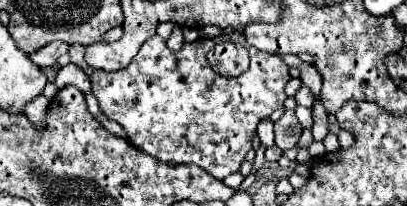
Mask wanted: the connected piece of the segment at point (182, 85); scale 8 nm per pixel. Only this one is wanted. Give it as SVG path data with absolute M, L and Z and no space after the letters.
M239 34L220 35L215 39L199 38L195 42L185 42L179 52L173 52L167 48L165 40L161 36L151 36L137 56L131 60L131 64L119 72L103 72L93 70L83 60L83 44L71 44L69 56L71 62L77 64L91 80L91 90L99 102L101 112L123 126L127 132L127 140L143 150L145 154L151 154L163 162L187 162L197 164L203 170L207 170L217 180L227 178L229 174L237 172L245 154L251 150L251 140L257 128L257 122L261 118L271 116L275 110L283 108L285 102L285 84L289 82L289 68L283 64L283 60L277 54L267 54L261 50L255 50L253 46L245 44L249 50L251 66L247 72L243 72L237 78L225 78L221 74L215 74L207 62L207 52L222 41L241 42L245 44L245 38Z

